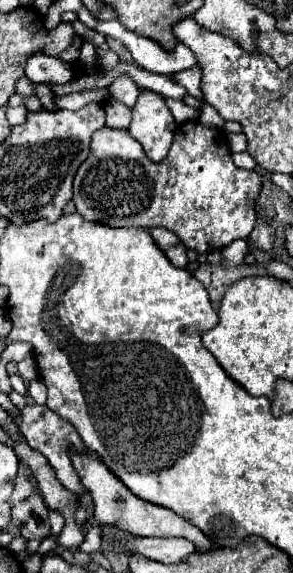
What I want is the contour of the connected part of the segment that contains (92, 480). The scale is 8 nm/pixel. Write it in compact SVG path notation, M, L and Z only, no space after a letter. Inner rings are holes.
M92 453L88 455L72 455L72 463L74 469L78 471L82 485L86 489L90 489L90 495L94 499L94 525L116 525L132 535L140 535L140 537L184 537L188 541L192 541L196 545L196 551L210 551L214 547L212 541L208 541L208 537L196 529L192 523L188 523L186 519L174 515L170 509L160 507L160 505L152 505L140 497L136 497L132 491L126 489L126 485L114 477L104 463L100 463L100 459Z

